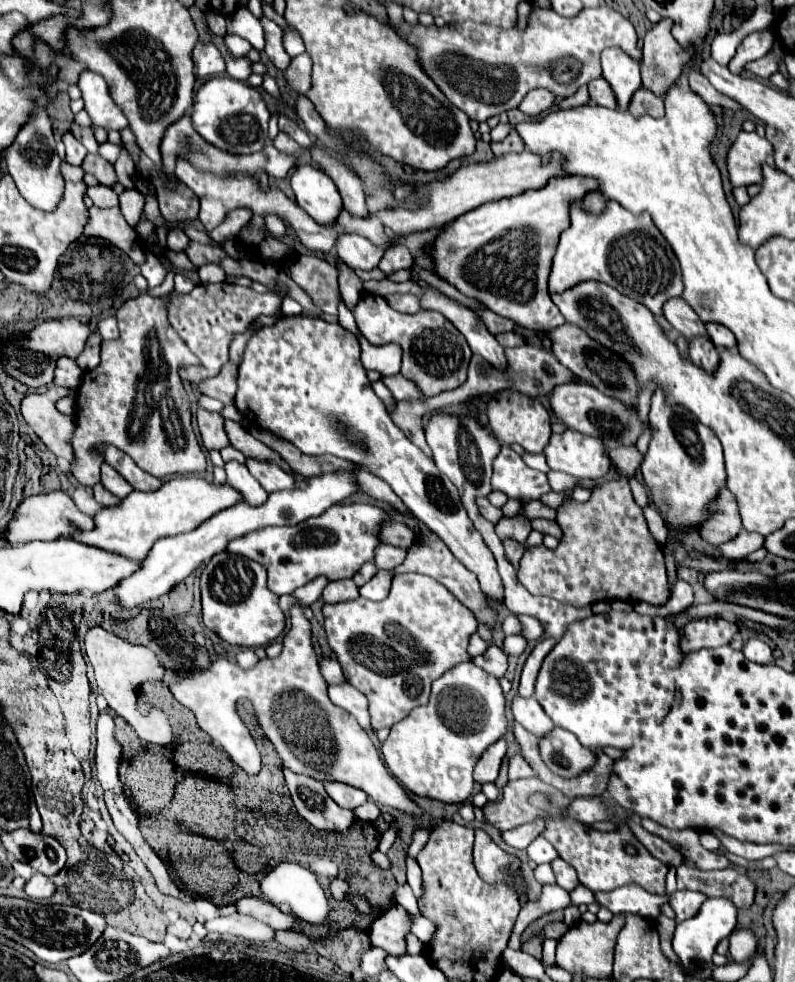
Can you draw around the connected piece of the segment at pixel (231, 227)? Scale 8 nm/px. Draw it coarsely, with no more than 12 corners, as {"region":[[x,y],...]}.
{"region":[[249,209],[230,211],[208,235],[218,243],[235,238],[252,216]]}

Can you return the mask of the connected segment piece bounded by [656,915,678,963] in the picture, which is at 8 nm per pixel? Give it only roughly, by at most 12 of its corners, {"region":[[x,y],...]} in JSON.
{"region":[[658,917],[658,935],[662,953],[678,963],[672,953],[674,919]]}

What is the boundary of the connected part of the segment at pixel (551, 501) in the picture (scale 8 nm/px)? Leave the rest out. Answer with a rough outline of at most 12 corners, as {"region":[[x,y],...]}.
{"region":[[550,491],[540,497],[540,501],[558,509],[570,499],[566,491]]}

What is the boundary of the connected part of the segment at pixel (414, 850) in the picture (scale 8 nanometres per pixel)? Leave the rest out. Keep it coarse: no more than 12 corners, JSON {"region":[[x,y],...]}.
{"region":[[433,828],[415,831],[408,854],[416,859]]}

